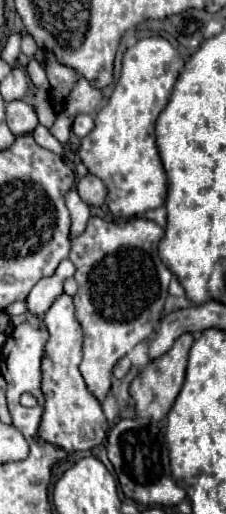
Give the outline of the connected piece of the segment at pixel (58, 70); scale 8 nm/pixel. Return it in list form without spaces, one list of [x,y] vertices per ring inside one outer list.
[[[48,53],[48,55],[50,55],[50,61],[46,63],[46,75],[50,81],[50,89],[52,89],[50,91],[52,99],[58,103],[58,101],[64,101],[66,95],[70,93],[70,89],[76,81],[76,73],[74,73],[74,69],[60,65],[52,53]]]

